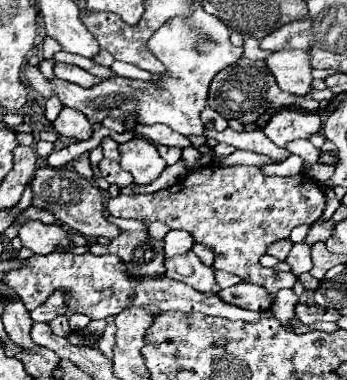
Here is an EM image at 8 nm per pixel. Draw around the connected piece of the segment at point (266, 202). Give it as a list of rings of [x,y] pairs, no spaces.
[[[211,163],[209,167],[203,167],[201,171],[195,171],[187,175],[177,185],[163,189],[153,195],[117,195],[109,199],[107,211],[115,217],[131,217],[143,223],[151,221],[163,221],[171,229],[185,229],[197,239],[197,243],[207,245],[215,253],[213,269],[223,269],[229,273],[239,275],[247,283],[255,283],[263,287],[269,295],[275,295],[281,289],[293,289],[297,277],[289,272],[275,273],[273,269],[267,269],[259,263],[261,255],[265,255],[267,247],[275,241],[287,239],[291,229],[303,223],[315,223],[325,209],[325,191],[313,183],[307,175],[293,175],[293,177],[265,177],[259,167],[247,167],[247,165],[233,165],[233,167],[221,167]]]

